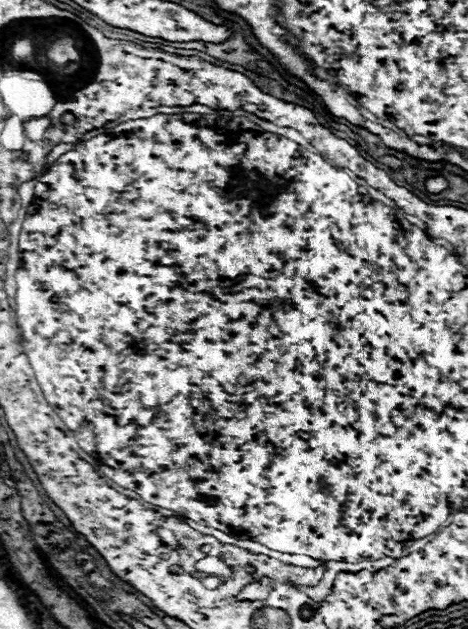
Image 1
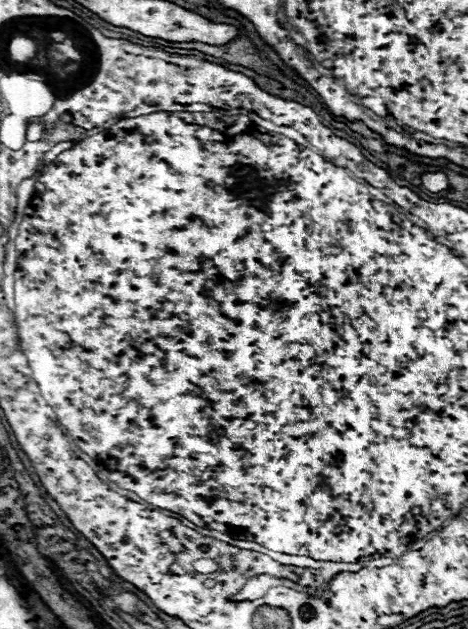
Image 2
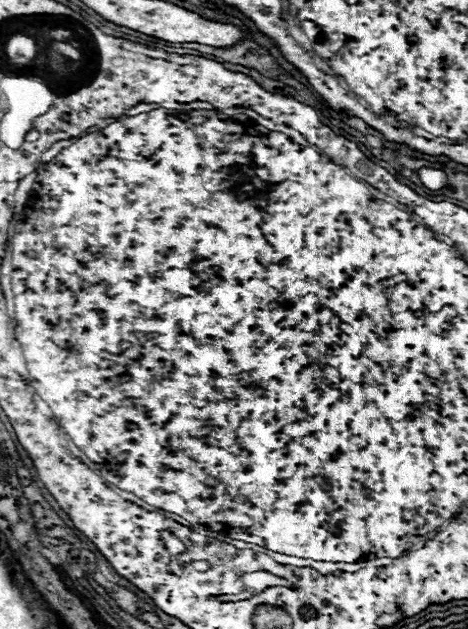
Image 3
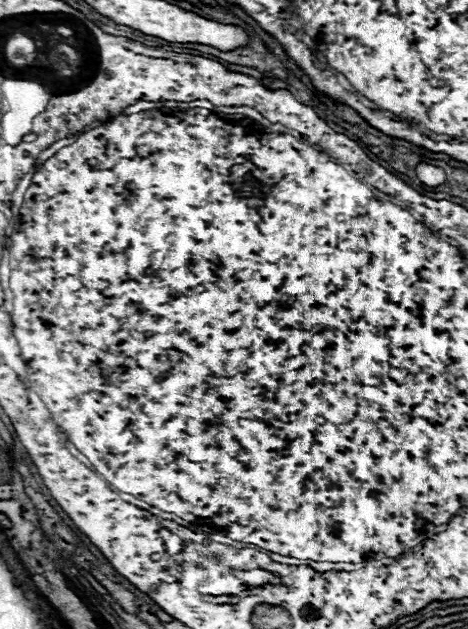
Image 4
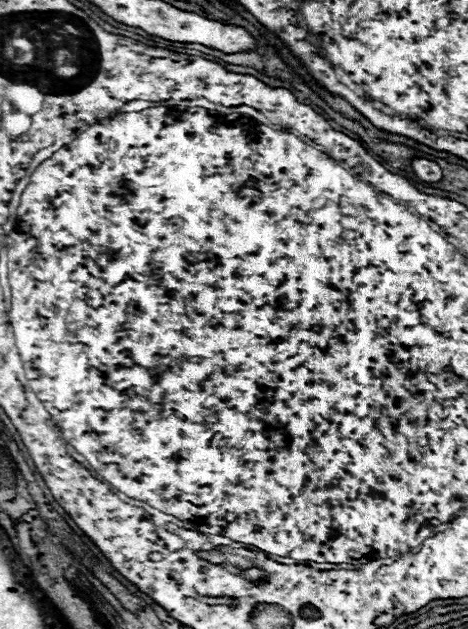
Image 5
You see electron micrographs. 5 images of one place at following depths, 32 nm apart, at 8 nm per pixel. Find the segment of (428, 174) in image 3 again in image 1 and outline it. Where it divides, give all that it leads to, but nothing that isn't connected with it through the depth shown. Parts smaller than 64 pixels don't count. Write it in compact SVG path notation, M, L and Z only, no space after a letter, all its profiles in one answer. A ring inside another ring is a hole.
M430 176L428 180L426 180L426 190L428 192L432 192L432 194L438 194L438 192L442 192L442 190L446 190L448 188L448 182L446 182L446 178L444 176Z

